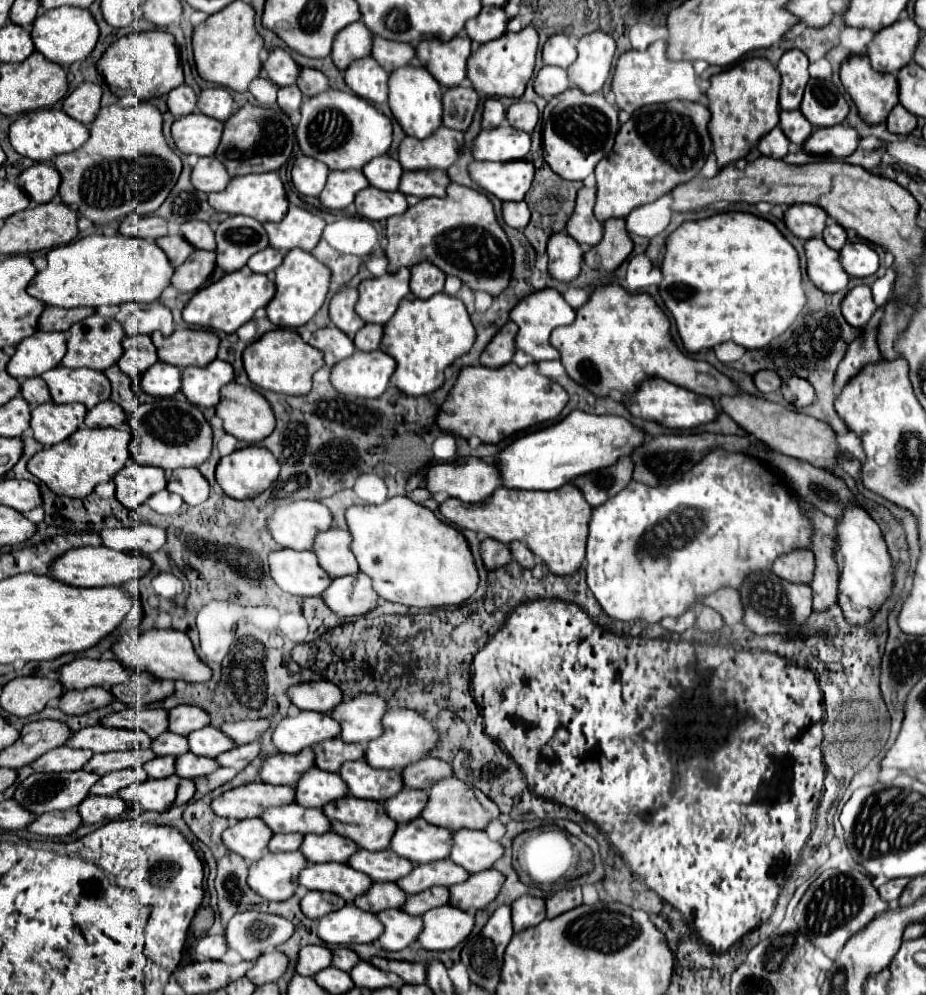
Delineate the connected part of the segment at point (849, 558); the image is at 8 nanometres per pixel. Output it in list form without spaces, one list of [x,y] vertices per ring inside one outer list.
[[[850,506],[844,512],[842,520],[838,520],[836,560],[840,566],[838,606],[842,608],[848,624],[856,624],[856,626],[868,624],[892,594],[894,566],[878,524],[862,508]]]

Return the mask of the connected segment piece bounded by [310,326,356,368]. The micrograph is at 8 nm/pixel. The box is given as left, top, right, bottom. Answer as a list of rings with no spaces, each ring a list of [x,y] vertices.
[[[336,326],[316,330],[310,338],[310,346],[316,346],[318,350],[324,352],[324,362],[328,368],[332,368],[340,360],[352,356],[356,350],[354,342]]]

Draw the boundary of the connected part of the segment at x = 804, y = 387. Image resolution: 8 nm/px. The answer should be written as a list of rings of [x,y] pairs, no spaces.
[[[790,376],[782,384],[782,396],[788,404],[792,404],[796,408],[804,408],[814,402],[816,394],[814,394],[814,388],[808,384],[808,380],[798,378],[798,376]]]

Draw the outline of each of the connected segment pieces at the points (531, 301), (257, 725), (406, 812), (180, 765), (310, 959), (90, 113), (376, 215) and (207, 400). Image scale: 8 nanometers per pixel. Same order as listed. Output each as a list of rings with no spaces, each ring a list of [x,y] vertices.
[[[544,288],[538,292],[532,292],[528,296],[524,296],[510,312],[510,320],[518,324],[518,334],[516,334],[516,348],[522,350],[524,354],[532,356],[534,362],[540,360],[556,360],[560,354],[556,348],[552,348],[550,344],[550,334],[554,328],[558,326],[566,326],[574,322],[574,308],[566,304],[566,300],[562,298],[562,294],[554,288]]]
[[[242,720],[242,722],[224,722],[222,732],[230,736],[236,744],[248,744],[260,740],[260,736],[270,728],[268,720]]]
[[[404,788],[400,794],[388,798],[384,802],[384,808],[388,816],[394,818],[398,824],[408,824],[408,820],[414,820],[422,814],[426,802],[428,802],[428,792]]]
[[[192,752],[176,758],[176,774],[180,774],[182,778],[200,778],[200,776],[216,772],[218,768],[220,768],[220,764],[216,760],[202,758]]]
[[[306,946],[300,950],[296,972],[300,976],[316,976],[332,964],[332,950],[328,946]]]
[[[82,82],[70,96],[66,96],[62,110],[89,127],[96,118],[96,112],[100,110],[100,96],[102,88],[98,84]]]
[[[374,186],[360,190],[354,198],[356,212],[368,220],[386,220],[390,216],[402,214],[408,208],[406,196],[402,192],[384,192]]]
[[[212,360],[204,368],[188,366],[182,370],[180,392],[200,408],[216,406],[220,400],[220,388],[234,380],[234,370],[224,360]]]

